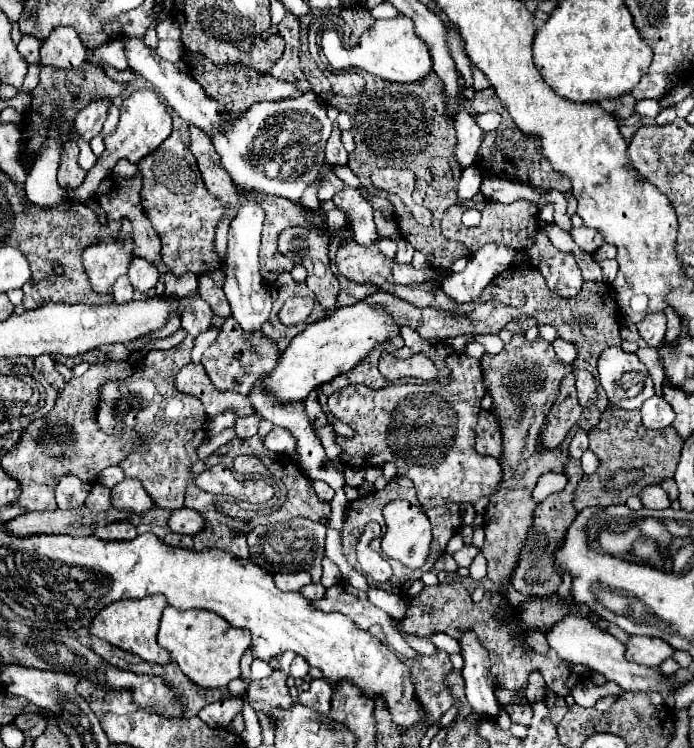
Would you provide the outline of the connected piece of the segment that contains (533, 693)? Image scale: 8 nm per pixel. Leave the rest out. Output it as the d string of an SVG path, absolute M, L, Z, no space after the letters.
M534 671L530 675L530 679L528 679L526 697L528 697L528 703L536 703L536 701L546 697L546 683L544 683L544 679L542 679L542 675L538 671Z

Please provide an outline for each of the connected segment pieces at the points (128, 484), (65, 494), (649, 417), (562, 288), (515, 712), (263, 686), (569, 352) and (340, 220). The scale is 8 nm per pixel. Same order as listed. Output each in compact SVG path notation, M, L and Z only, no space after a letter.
M126 477L122 483L112 487L112 505L116 509L126 509L138 515L144 515L154 507L140 479L134 479L134 477Z
M66 475L60 479L60 485L55 489L55 499L60 509L76 509L84 504L92 485L76 479L74 475Z
M654 395L648 401L644 401L642 405L642 423L648 429L664 429L670 427L672 421L676 419L674 409L666 403L666 399L662 395Z
M538 233L534 245L528 249L530 263L542 273L546 285L562 297L574 297L584 279L576 265L576 259L568 251L558 251L546 233Z
M506 705L506 713L510 715L512 723L520 723L520 725L530 725L532 721L532 707L526 705Z
M276 669L270 677L248 683L248 699L254 709L270 711L272 707L290 707L292 697L286 687L288 675Z
M554 339L552 341L552 349L554 349L556 357L562 359L564 363L572 363L574 357L576 357L576 347L566 343L566 341L562 341L562 339Z
M332 209L332 211L328 213L328 217L326 217L326 225L330 227L330 229L328 229L330 233L332 233L334 229L346 227L346 217L344 217L344 213L342 213L340 209Z

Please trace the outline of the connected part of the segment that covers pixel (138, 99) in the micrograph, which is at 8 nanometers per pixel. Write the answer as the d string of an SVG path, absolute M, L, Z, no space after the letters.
M138 89L134 91L130 97L126 97L120 105L120 121L114 129L114 133L108 135L108 139L104 139L106 143L106 151L102 153L102 157L98 157L96 165L88 171L86 175L86 181L70 191L70 199L76 199L76 201L82 201L86 203L90 197L94 197L100 181L112 173L116 161L120 159L128 159L130 163L138 163L142 157L150 155L152 151L156 151L160 147L160 143L172 133L172 117L168 113L168 109L164 107L164 103L158 99L158 95L150 89Z

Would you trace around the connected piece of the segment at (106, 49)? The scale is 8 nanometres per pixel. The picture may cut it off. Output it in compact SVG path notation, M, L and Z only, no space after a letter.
M112 39L112 41L104 43L100 49L88 50L86 60L96 65L110 63L110 65L114 65L120 71L128 69L128 61L126 61L126 53L124 53L124 43L120 39Z

